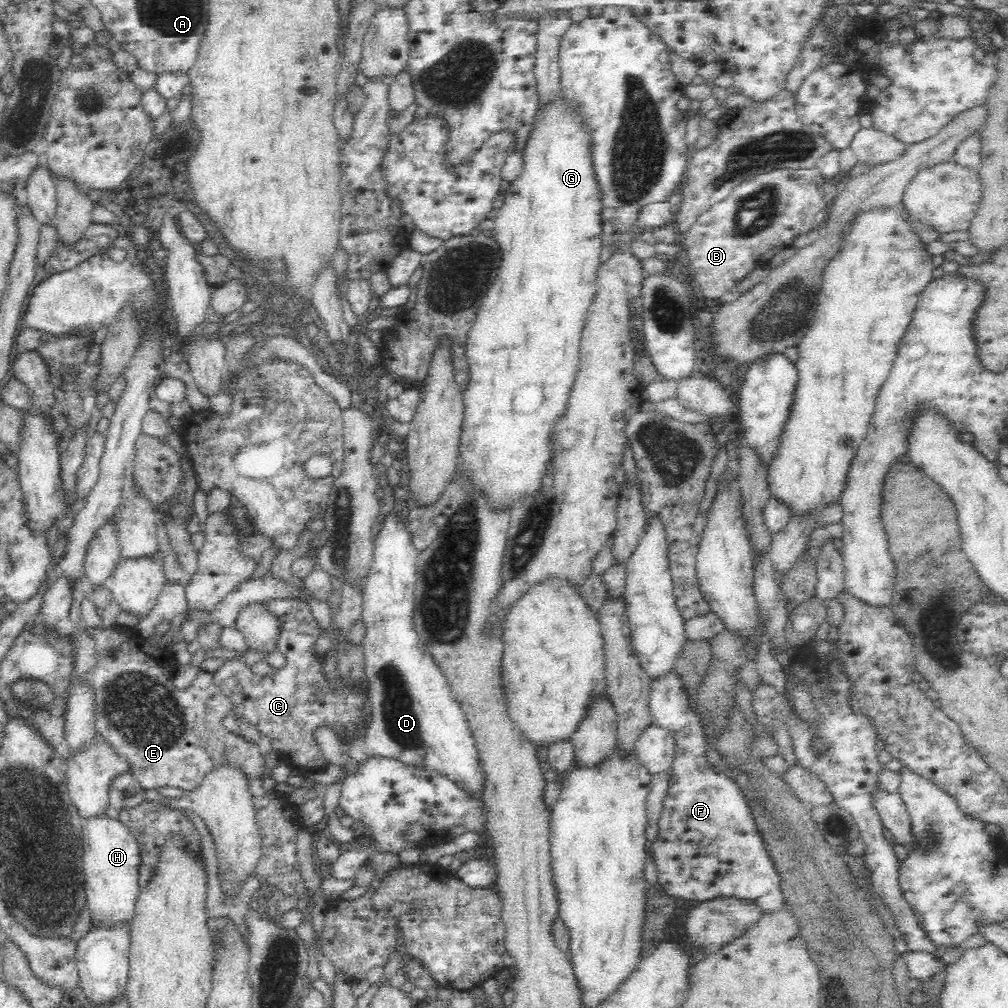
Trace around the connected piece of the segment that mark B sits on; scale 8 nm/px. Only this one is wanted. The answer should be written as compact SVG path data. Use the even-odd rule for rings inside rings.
M814 167L775 169L744 180L724 200L700 214L690 230L679 234L691 262L696 294L720 298L755 267L765 267L778 251L792 246L797 236L814 228L814 218L830 208L818 189L819 178Z

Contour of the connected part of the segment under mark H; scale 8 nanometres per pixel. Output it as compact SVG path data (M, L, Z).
M107 812L100 813L83 818L82 842L82 872L86 878L84 890L91 923L130 923L139 891L138 868L142 863L133 832L120 818L110 818Z

